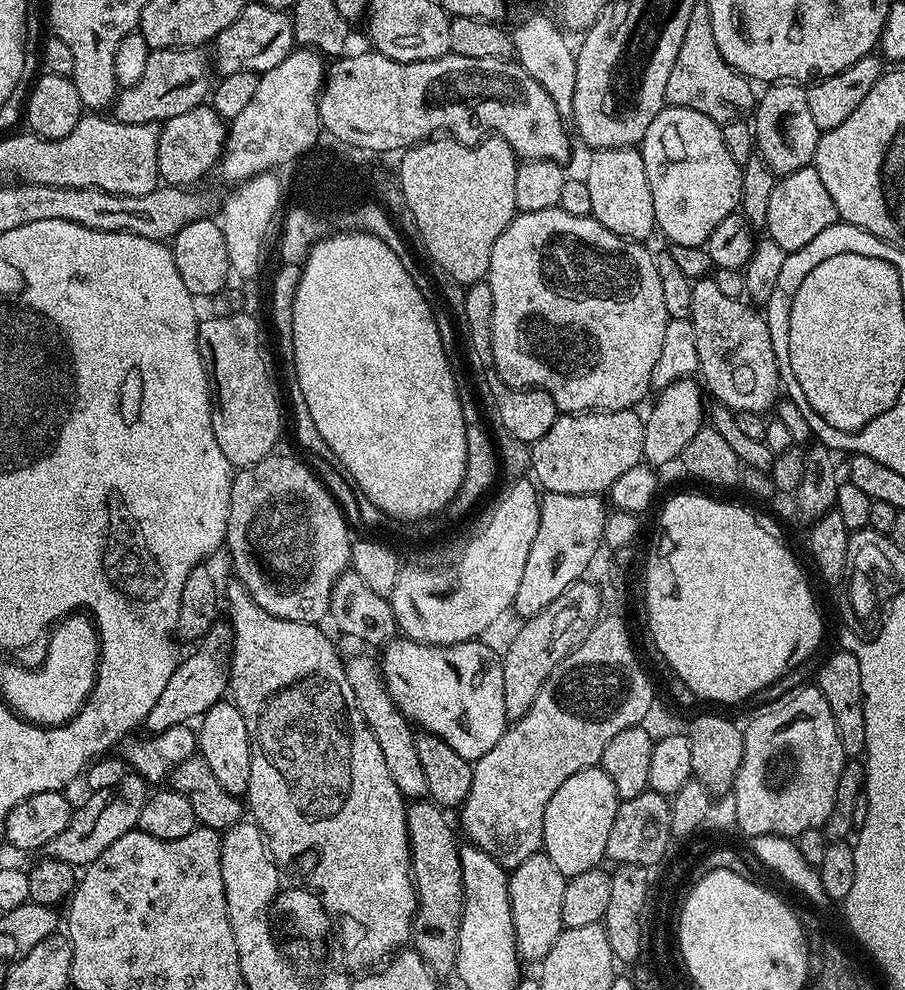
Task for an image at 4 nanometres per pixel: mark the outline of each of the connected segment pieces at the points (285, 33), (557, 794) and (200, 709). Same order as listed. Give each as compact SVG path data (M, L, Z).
M249 2L238 14L236 21L214 41L214 68L220 76L229 76L239 72L263 74L274 70L294 50L296 39L292 29L292 17L287 11L271 8L263 2Z
M599 766L570 774L570 778L566 778L566 782L554 790L550 806L546 806L546 818L542 826L542 851L548 855L550 862L554 862L554 866L558 866L565 878L601 867L605 859L606 838L610 838L610 826L614 826L617 803L614 782L610 782L604 769Z
M218 620L207 631L202 640L197 643L197 648L189 658L183 660L173 669L172 675L166 682L165 689L154 702L153 709L147 714L144 728L147 733L156 735L162 730L178 724L185 724L204 715L204 712L214 705L227 693L227 668L232 651L232 627L224 620Z

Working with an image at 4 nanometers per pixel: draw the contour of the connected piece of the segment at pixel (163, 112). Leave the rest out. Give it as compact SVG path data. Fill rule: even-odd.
M153 48L150 58L146 58L146 71L134 86L120 88L110 109L111 119L123 124L163 125L164 121L178 114L186 114L186 110L201 107L209 99L210 89L214 84L214 68L210 63L207 51L200 48Z

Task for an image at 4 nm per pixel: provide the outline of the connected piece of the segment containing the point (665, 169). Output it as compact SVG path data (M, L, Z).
M666 106L639 145L654 194L656 227L669 245L705 247L718 222L741 207L742 165L730 158L720 129L698 110Z

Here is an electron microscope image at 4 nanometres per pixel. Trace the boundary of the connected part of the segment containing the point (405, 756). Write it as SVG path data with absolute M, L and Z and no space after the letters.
M368 656L347 657L344 673L350 678L350 686L356 695L358 706L372 727L374 738L378 738L378 746L382 749L382 758L386 758L386 767L390 770L390 778L394 778L394 786L409 801L425 799L428 796L426 773L422 770L422 762L418 759L417 733L413 725L398 710L398 706L388 696L381 677L378 675L378 664Z

